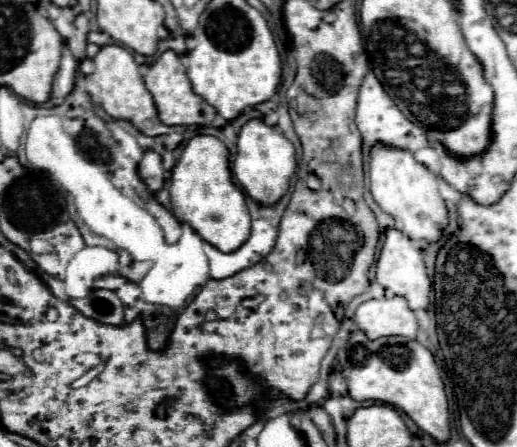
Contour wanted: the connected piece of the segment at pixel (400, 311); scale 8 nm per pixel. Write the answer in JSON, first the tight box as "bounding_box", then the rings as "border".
{"bounding_box":[354,296,418,340],"border":[[[402,296],[368,300],[360,304],[354,322],[360,330],[364,330],[370,336],[370,340],[396,334],[414,340],[418,330],[416,316]]]}

